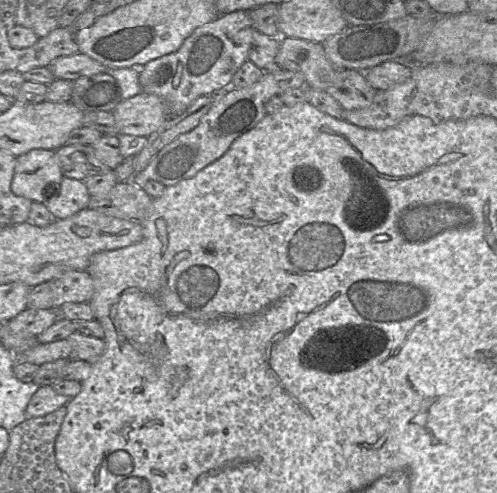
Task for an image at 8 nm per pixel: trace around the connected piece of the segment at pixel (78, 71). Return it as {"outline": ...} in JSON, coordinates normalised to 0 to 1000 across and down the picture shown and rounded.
{"outline":[[[155,108],[111,120],[99,134],[111,160],[149,164],[161,156],[213,148],[215,136],[183,116]]]}

